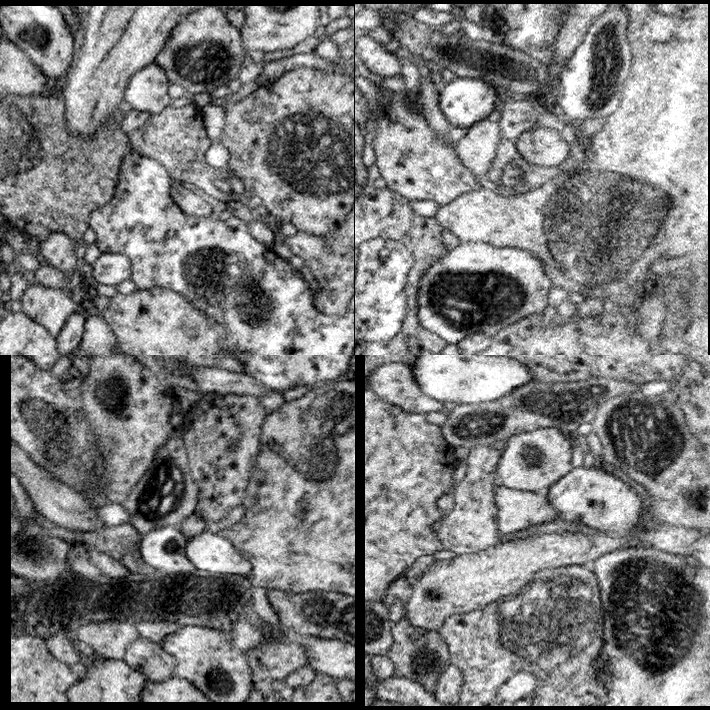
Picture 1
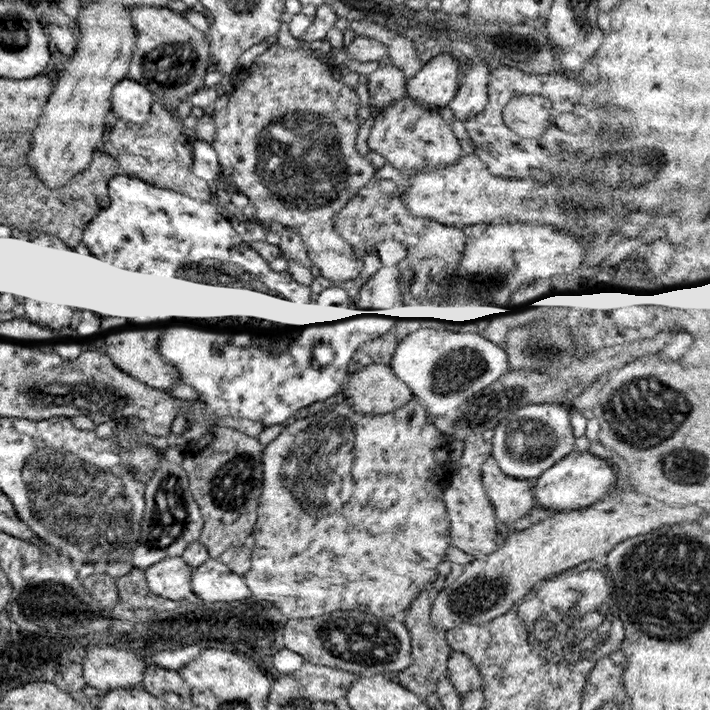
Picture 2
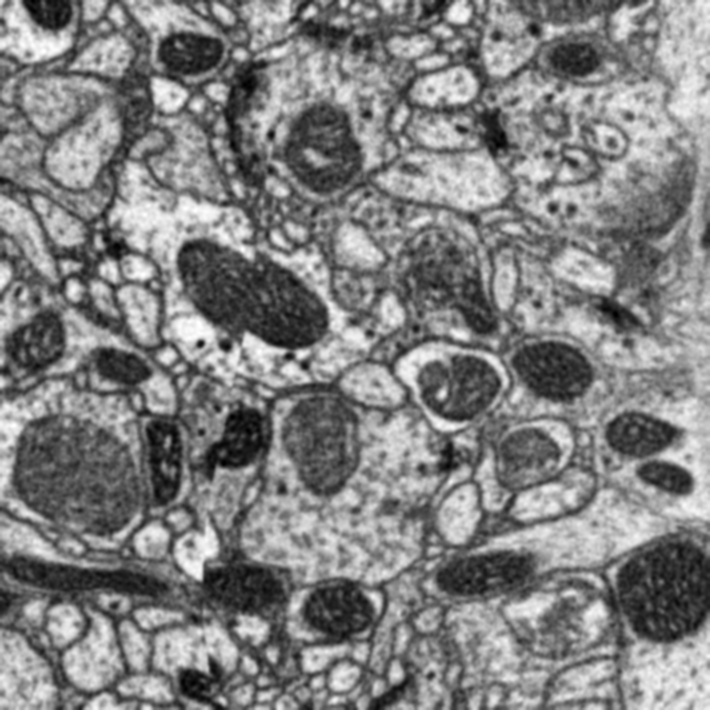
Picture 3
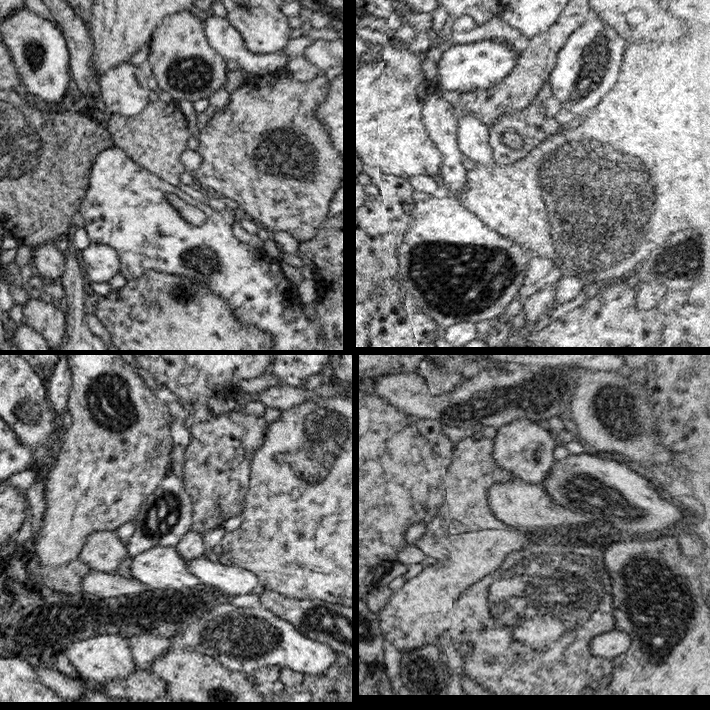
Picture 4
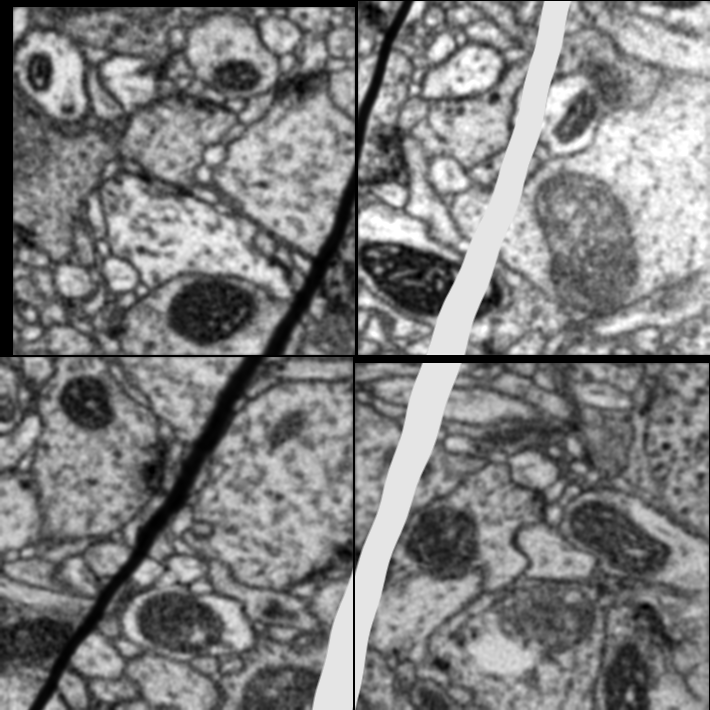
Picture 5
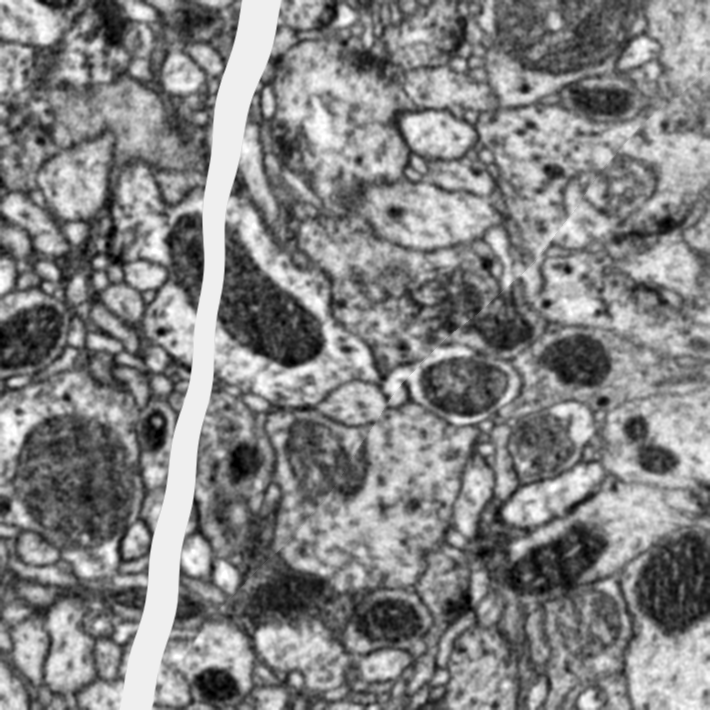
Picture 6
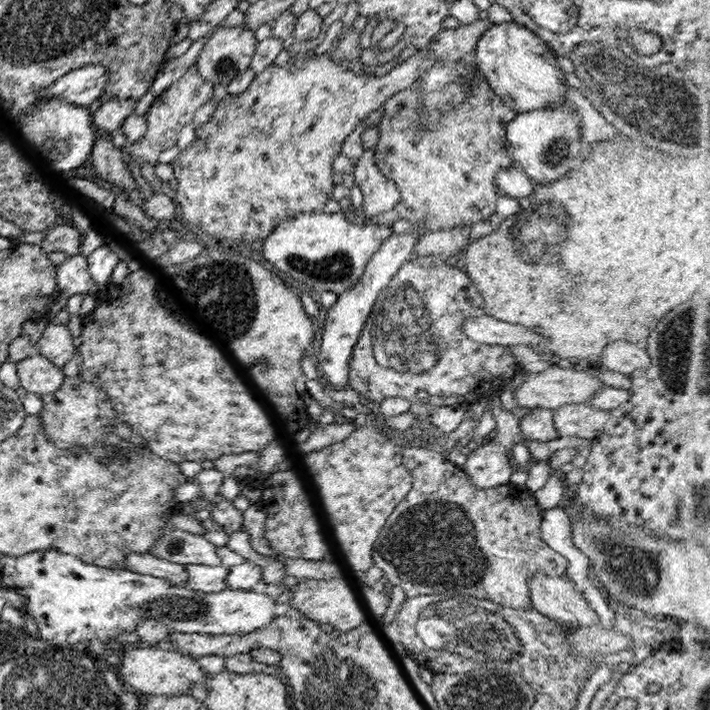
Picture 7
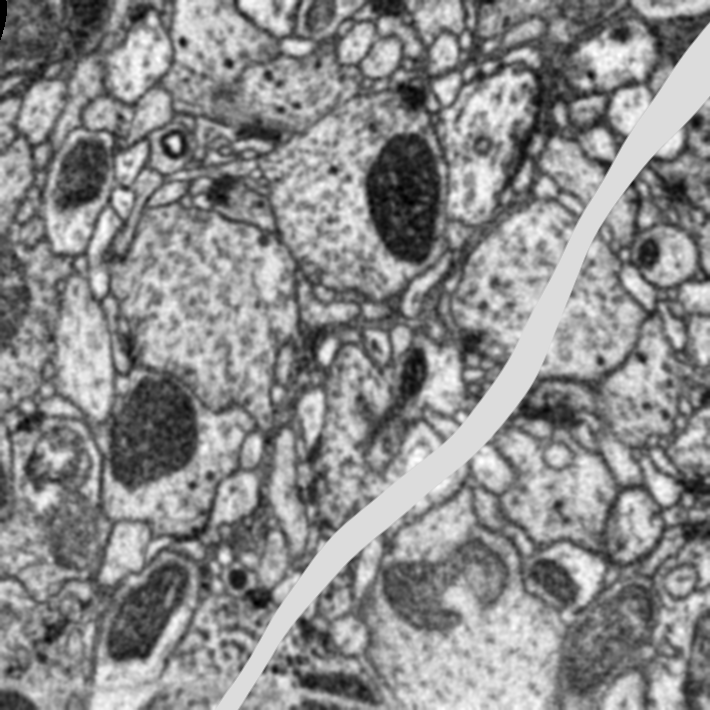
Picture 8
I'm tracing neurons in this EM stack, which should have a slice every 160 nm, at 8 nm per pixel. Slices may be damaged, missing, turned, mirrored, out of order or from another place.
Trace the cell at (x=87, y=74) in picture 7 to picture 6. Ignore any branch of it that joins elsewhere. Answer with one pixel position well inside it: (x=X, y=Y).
(x=178, y=74)

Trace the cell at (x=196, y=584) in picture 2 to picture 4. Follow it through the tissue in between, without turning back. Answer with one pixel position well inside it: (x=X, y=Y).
(x=232, y=581)

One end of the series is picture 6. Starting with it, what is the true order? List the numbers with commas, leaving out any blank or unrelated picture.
6, 3, 2, 1, 4, 5, 8, 7

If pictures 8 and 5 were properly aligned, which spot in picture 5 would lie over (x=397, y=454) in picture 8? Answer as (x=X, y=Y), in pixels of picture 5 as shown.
(x=436, y=265)

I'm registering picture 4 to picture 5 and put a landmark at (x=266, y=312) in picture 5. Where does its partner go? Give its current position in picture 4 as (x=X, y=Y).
(x=238, y=297)

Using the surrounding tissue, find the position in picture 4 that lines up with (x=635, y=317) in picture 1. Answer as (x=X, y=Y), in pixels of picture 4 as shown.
(x=643, y=282)

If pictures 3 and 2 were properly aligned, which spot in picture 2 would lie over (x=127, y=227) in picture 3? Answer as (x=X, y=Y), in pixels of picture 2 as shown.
(x=116, y=242)

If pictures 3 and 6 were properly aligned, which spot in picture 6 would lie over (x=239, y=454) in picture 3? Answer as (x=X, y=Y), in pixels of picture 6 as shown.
(x=239, y=480)

